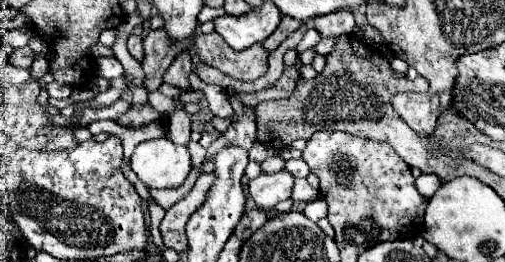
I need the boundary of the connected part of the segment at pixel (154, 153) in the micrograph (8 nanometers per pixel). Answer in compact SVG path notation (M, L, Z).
M170 139L144 141L132 155L132 171L152 189L178 189L192 169L188 149L174 145Z

